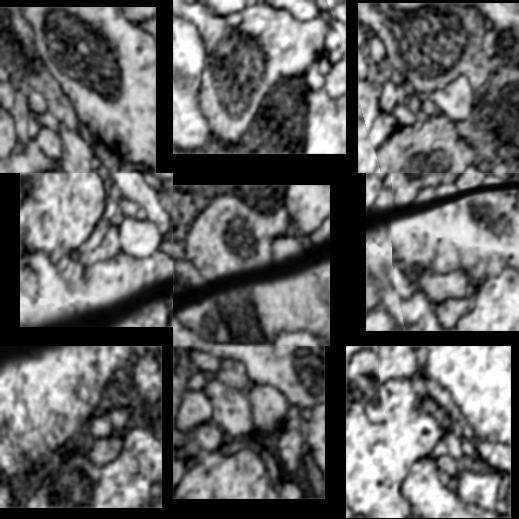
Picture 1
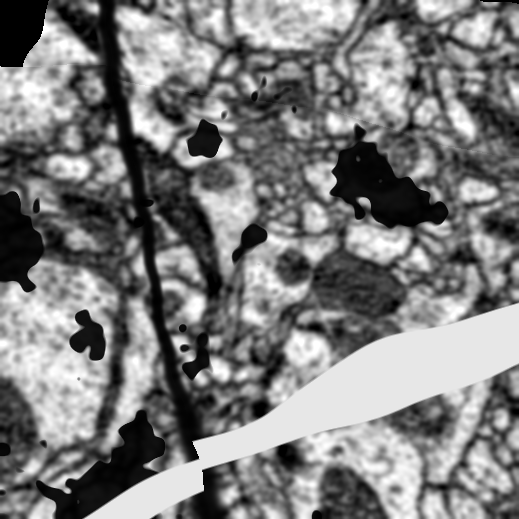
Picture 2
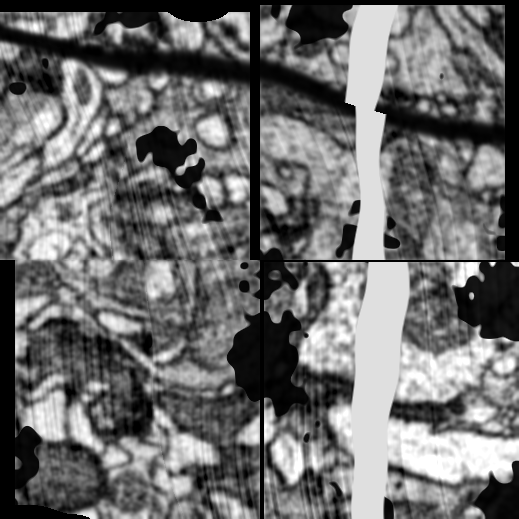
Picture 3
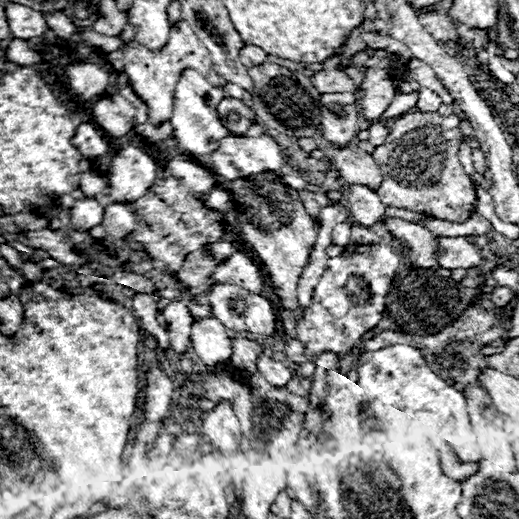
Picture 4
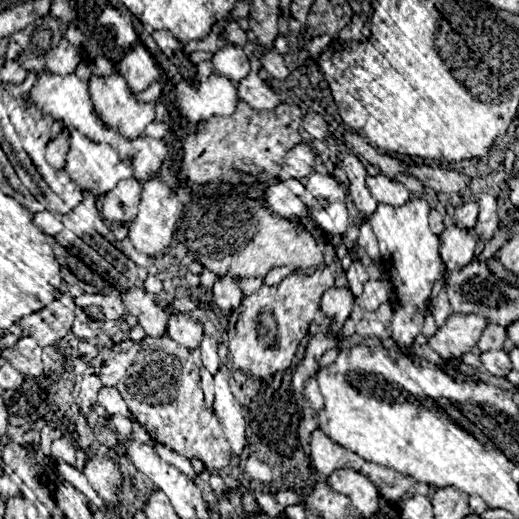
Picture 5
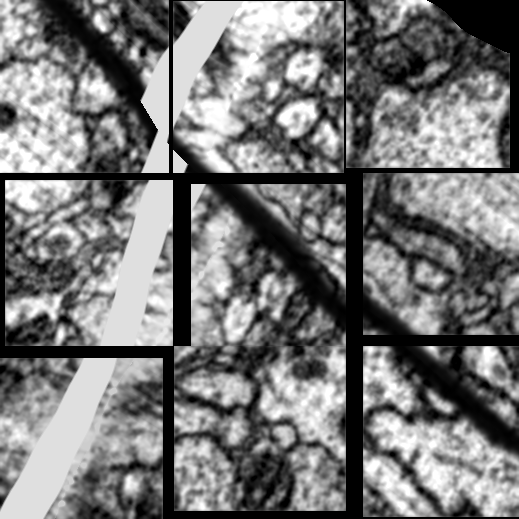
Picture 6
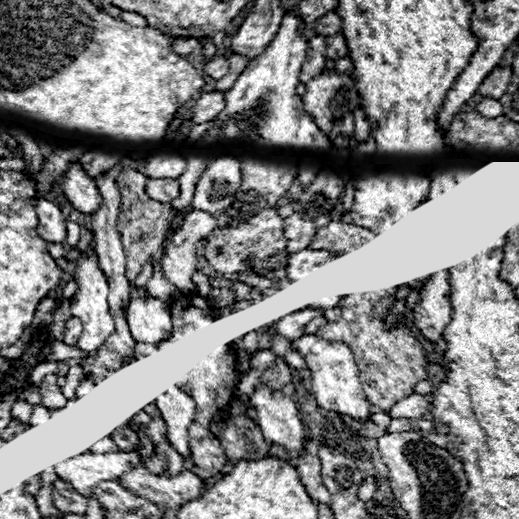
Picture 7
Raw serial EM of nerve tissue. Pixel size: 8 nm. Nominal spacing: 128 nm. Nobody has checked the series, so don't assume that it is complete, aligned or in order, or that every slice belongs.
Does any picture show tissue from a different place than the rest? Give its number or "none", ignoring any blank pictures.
3

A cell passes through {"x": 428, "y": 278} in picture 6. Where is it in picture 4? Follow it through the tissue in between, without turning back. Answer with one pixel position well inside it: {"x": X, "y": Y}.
{"x": 179, "y": 325}

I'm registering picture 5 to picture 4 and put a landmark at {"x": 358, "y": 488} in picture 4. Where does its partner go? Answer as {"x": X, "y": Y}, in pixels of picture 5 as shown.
{"x": 478, "y": 414}

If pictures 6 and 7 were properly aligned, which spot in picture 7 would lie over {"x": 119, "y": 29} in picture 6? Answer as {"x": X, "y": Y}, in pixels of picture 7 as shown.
{"x": 50, "y": 391}

